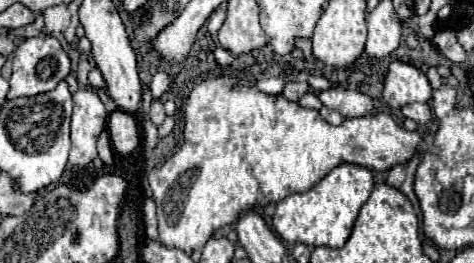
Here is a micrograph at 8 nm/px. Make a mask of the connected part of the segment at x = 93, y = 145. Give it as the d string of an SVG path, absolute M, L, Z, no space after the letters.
M79 88L73 94L73 120L71 120L71 154L73 166L87 166L97 158L97 138L105 126L105 106L97 92Z

